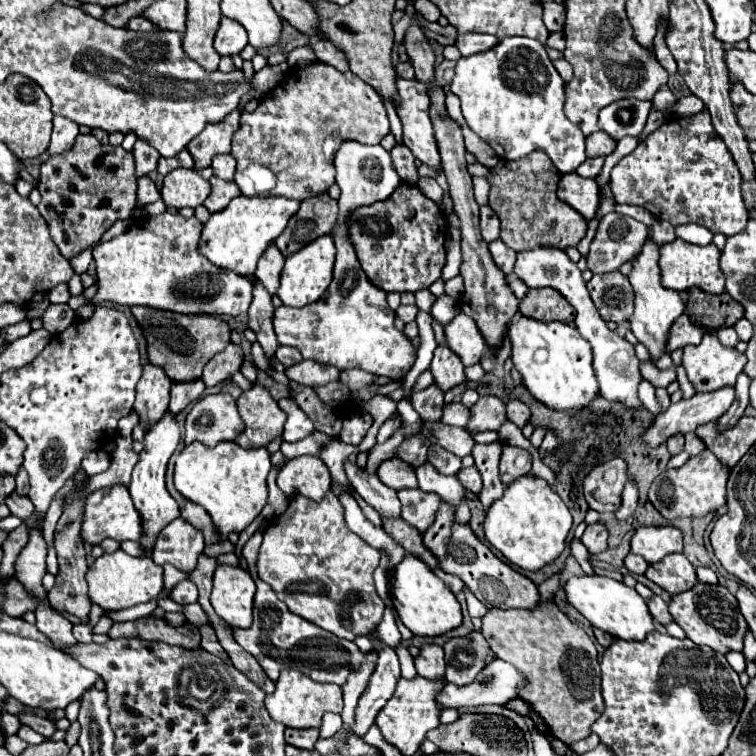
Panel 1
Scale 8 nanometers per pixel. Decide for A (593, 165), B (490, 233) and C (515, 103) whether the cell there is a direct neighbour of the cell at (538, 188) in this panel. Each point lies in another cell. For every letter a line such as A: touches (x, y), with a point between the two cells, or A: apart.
A: apart
B: touches (498, 218)
C: touches (535, 150)

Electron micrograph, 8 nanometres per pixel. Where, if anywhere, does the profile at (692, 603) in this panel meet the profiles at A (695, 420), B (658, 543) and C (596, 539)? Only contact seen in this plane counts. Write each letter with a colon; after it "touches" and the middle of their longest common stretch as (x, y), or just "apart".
A: apart
B: apart
C: apart

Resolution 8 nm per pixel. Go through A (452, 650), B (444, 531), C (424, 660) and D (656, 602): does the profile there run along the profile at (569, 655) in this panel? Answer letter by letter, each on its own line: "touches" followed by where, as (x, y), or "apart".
A: touches (485, 639)
B: touches (520, 607)
C: apart
D: apart

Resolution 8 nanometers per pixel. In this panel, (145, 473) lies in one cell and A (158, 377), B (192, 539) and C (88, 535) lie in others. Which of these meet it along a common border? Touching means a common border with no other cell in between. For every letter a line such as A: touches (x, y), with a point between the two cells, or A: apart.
A: touches (157, 421)
B: touches (158, 534)
C: touches (137, 511)

